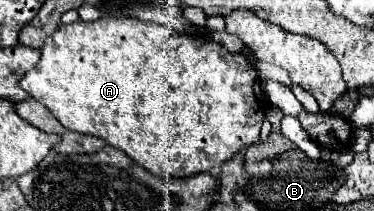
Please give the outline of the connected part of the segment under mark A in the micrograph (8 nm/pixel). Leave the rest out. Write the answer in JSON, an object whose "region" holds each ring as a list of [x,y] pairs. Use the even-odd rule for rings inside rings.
{"region":[[[98,18],[94,22],[74,22],[74,24],[66,24],[62,28],[58,28],[44,44],[42,48],[42,56],[40,62],[36,64],[36,68],[32,68],[26,78],[20,80],[20,86],[34,98],[38,100],[42,106],[46,106],[54,118],[58,118],[68,130],[80,132],[80,134],[90,134],[90,136],[98,136],[102,138],[106,144],[116,146],[118,150],[122,150],[124,154],[128,154],[134,164],[146,168],[148,172],[162,176],[178,176],[178,178],[186,178],[186,176],[194,176],[194,174],[214,174],[216,170],[220,170],[220,166],[228,160],[232,160],[238,152],[242,152],[244,148],[252,146],[258,142],[260,136],[260,126],[262,120],[266,116],[266,98],[260,86],[260,78],[256,68],[242,56],[242,54],[230,54],[228,50],[224,50],[222,46],[214,44],[212,40],[200,40],[200,38],[192,38],[188,34],[178,34],[172,28],[160,26],[160,24],[150,24],[150,22],[140,22],[140,20],[132,20],[132,18]]]}

